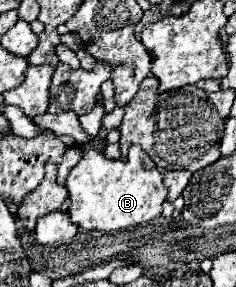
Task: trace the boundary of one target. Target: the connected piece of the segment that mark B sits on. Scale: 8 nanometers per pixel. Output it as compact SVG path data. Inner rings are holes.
M140 146L130 148L126 160L108 160L94 148L86 150L78 166L70 170L66 188L70 198L70 220L84 230L106 232L126 230L160 216L162 202L168 194L166 186L162 184L162 174Z

